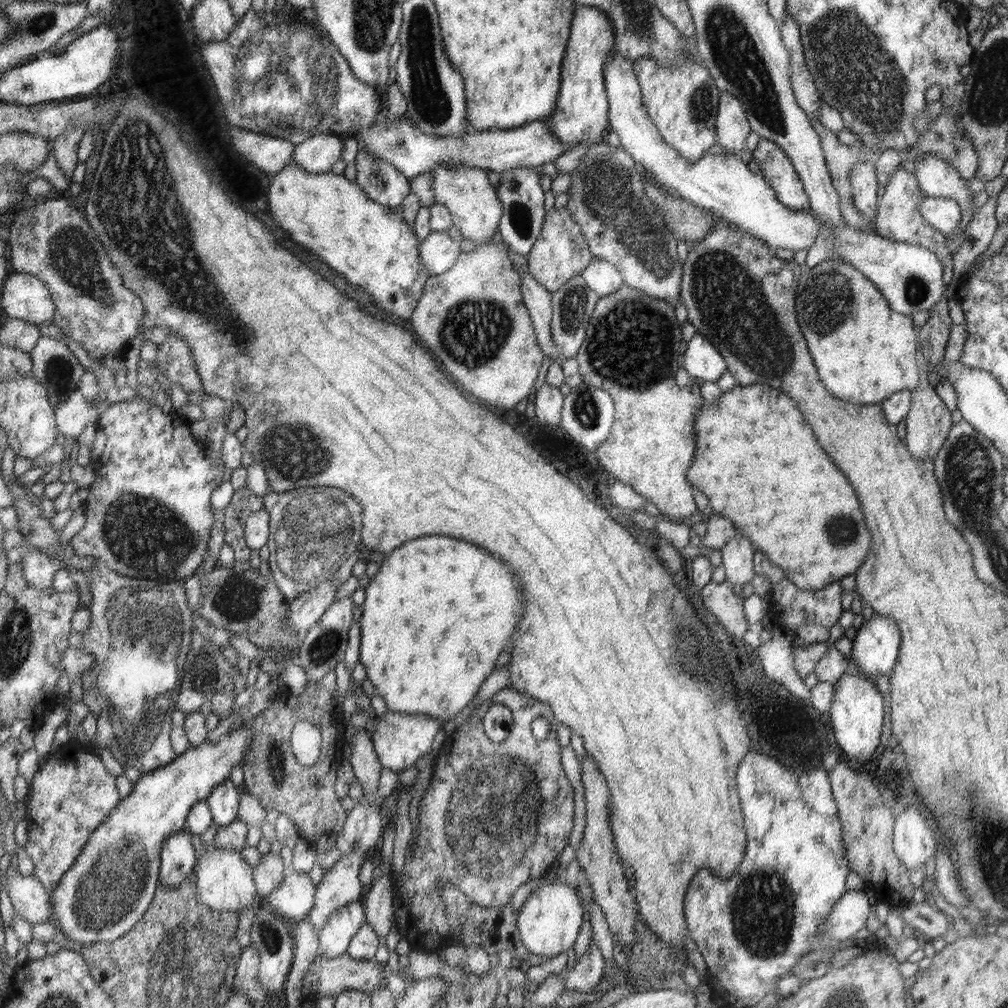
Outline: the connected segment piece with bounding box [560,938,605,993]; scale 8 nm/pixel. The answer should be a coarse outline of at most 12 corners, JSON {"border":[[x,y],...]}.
{"border":[[595,940],[572,970],[560,973],[568,990],[594,990],[604,956]]}

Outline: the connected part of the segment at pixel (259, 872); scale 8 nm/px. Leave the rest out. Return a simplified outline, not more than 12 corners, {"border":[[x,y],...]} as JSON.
{"border":[[269,851],[254,870],[258,894],[270,897],[282,885],[284,860]]}

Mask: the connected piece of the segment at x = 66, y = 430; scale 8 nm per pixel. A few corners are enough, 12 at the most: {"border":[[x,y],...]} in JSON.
{"border":[[82,395],[55,406],[58,430],[78,440],[101,416]]}

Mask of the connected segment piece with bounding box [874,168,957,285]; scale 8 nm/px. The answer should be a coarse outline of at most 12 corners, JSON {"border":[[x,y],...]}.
{"border":[[889,175],[876,233],[936,253],[948,285],[957,245],[928,224],[916,175]]}

